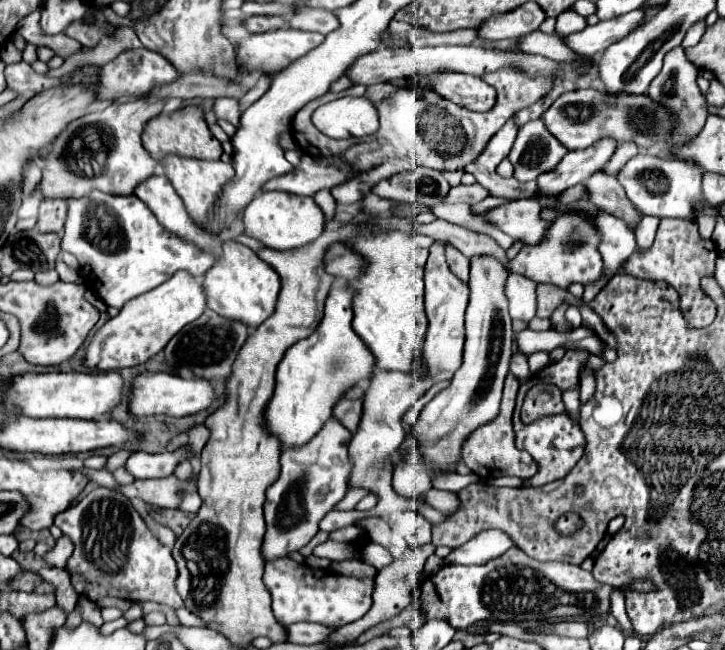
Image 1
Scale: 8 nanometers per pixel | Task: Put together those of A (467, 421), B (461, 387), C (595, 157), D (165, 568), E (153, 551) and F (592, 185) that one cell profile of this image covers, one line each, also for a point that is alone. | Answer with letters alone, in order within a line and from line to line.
A B
C
D E
F

